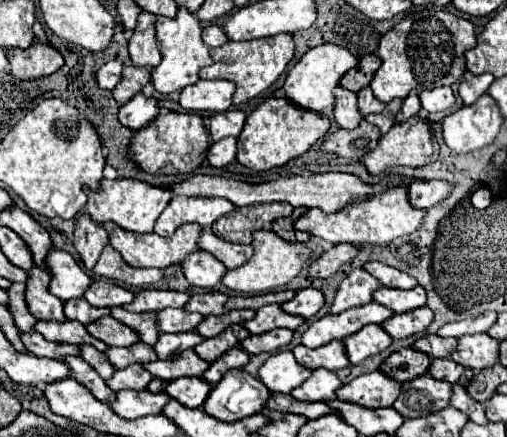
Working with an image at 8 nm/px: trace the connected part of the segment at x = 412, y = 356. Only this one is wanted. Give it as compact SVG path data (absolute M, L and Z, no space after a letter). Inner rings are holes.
M408 347L408 349L400 349L400 351L392 353L380 365L380 371L384 375L388 375L390 379L404 383L404 381L410 381L418 375L424 375L428 371L428 365L430 365L430 359L424 353Z

